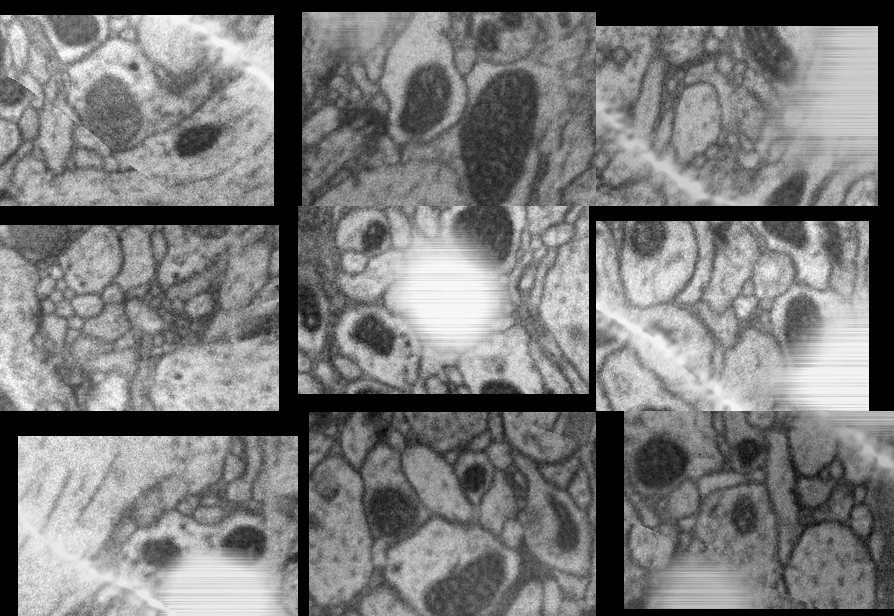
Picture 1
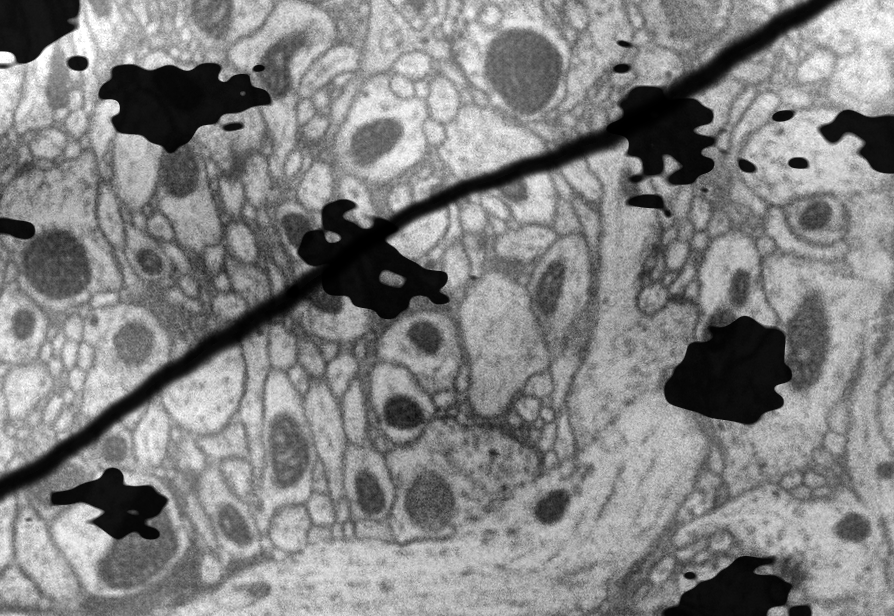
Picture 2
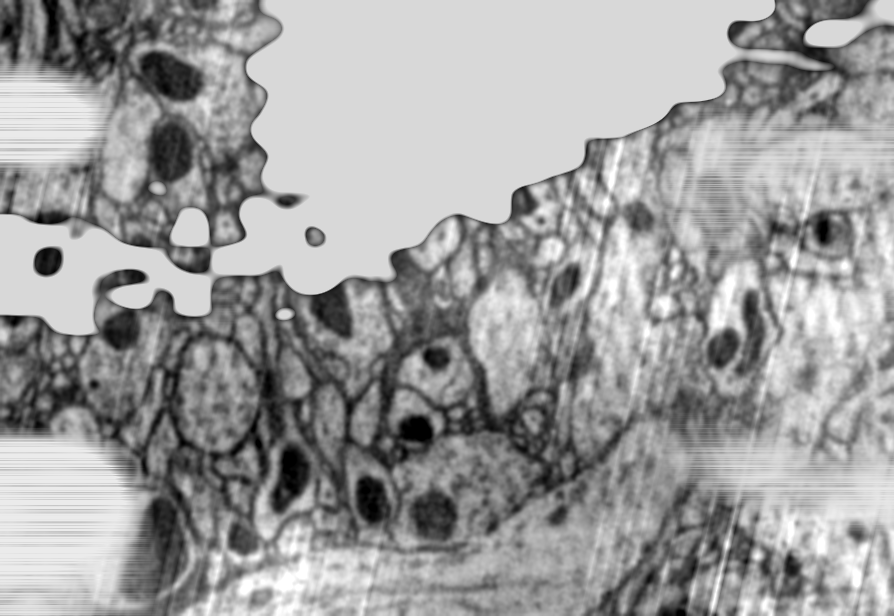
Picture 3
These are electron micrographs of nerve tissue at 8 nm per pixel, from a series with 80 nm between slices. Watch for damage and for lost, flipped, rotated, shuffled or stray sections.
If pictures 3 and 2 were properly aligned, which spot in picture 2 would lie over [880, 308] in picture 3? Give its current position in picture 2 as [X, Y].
[873, 295]

